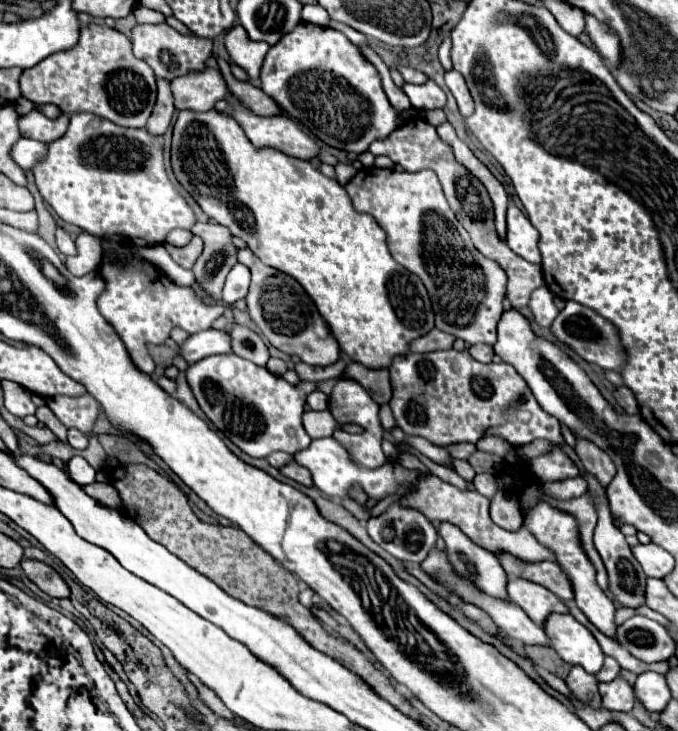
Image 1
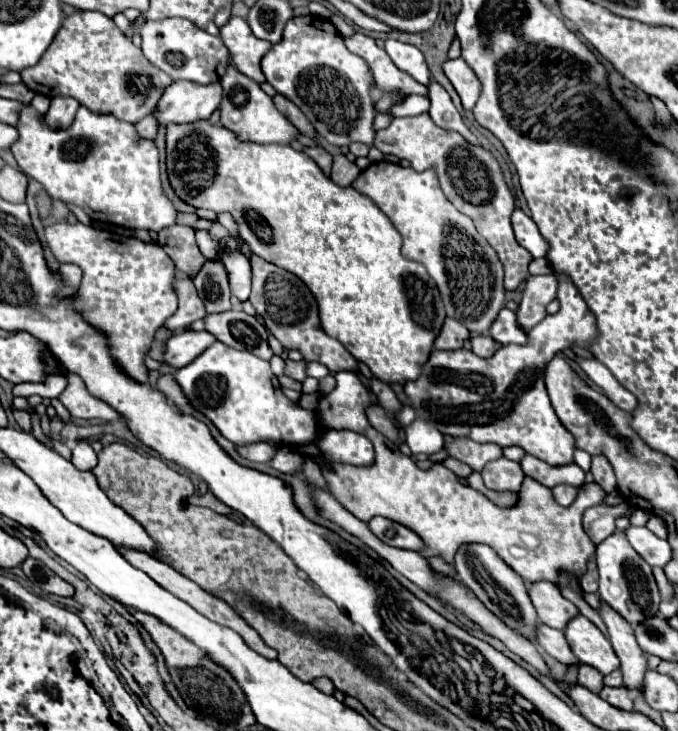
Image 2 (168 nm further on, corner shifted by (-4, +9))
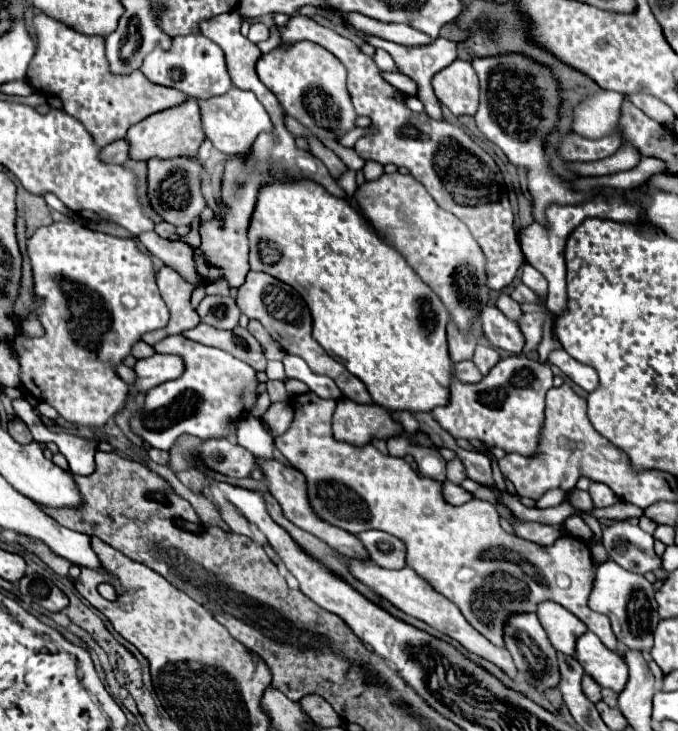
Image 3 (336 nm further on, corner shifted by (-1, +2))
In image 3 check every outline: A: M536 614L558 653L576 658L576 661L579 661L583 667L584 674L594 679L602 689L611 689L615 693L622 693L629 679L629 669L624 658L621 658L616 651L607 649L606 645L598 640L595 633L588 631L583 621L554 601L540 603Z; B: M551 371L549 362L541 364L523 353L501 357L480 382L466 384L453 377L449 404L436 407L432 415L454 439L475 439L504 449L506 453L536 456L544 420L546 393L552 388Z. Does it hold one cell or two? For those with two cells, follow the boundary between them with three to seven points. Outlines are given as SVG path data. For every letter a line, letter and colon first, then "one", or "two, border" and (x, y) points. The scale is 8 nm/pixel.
A: two, border (587, 629), (576, 639), (574, 656)
B: one

